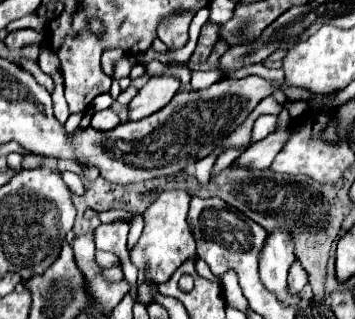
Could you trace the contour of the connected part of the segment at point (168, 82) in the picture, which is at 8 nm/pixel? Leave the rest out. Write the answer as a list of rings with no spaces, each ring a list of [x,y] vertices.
[[[172,74],[150,76],[146,86],[130,102],[130,120],[142,120],[156,110],[162,110],[180,88],[180,78]]]

